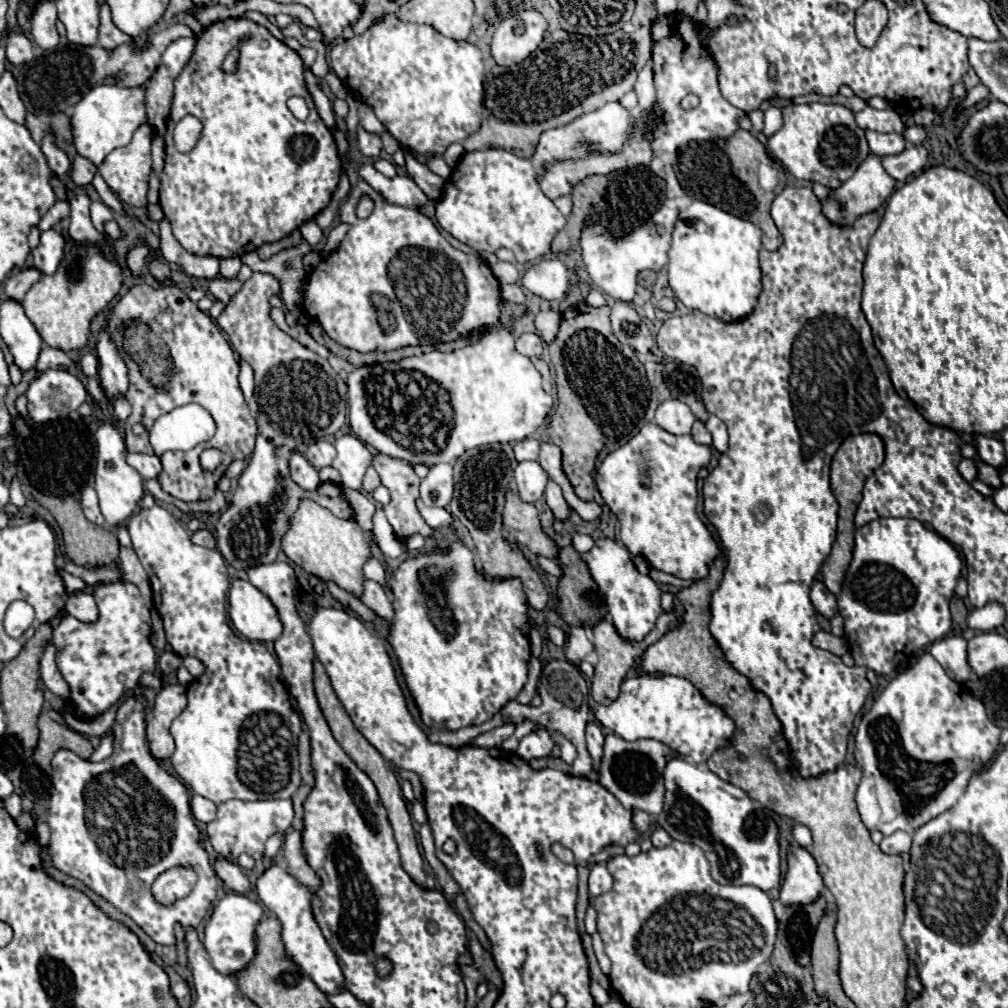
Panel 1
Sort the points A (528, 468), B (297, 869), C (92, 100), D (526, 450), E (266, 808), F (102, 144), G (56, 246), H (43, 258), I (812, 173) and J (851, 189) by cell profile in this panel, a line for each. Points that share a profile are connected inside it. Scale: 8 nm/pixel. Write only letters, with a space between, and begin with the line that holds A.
A
B
C F
D
E
G H
I
J

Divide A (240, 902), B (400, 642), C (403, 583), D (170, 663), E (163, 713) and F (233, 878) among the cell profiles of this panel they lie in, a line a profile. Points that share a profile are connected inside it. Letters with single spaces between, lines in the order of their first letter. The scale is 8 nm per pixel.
A
B C
D
E
F

